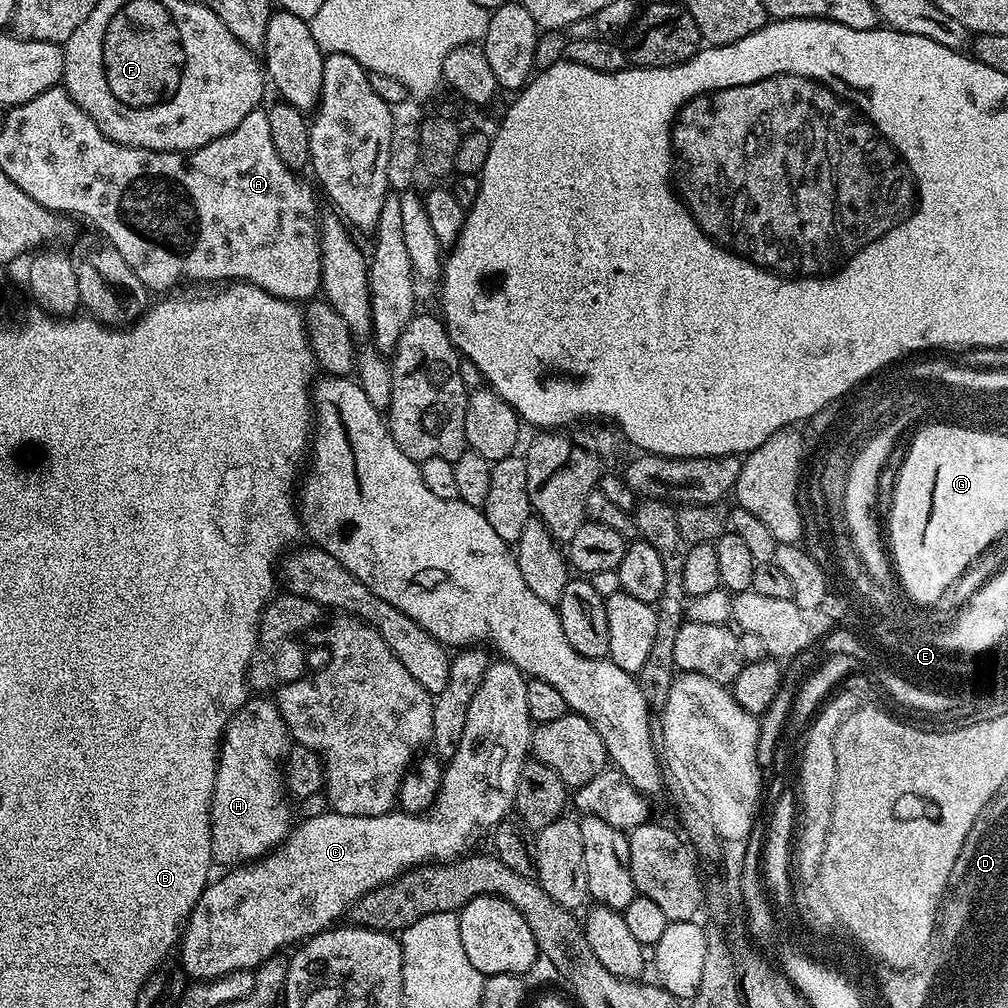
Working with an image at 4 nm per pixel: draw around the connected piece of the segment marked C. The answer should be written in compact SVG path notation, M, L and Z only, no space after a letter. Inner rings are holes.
M500 658L497 661L497 664L496 661L489 663L478 690L474 690L474 698L470 698L470 710L466 713L466 730L462 730L462 742L458 746L454 758L447 761L440 777L440 790L436 794L436 802L426 812L426 816L429 816L428 832L420 832L419 826L412 821L415 820L413 813L406 811L399 812L393 810L386 814L378 814L377 816L351 816L350 814L338 814L329 810L317 816L304 818L301 824L299 821L293 827L292 831L288 834L288 839L276 851L268 853L267 856L261 856L259 860L241 864L225 871L228 873L221 880L213 879L208 887L204 889L204 893L198 898L194 910L188 915L188 919L182 929L182 939L178 944L178 953L180 952L178 964L183 969L186 977L196 982L203 982L206 980L216 980L219 976L229 976L231 972L237 972L238 970L255 970L259 968L270 957L277 955L281 951L280 947L283 944L296 946L305 940L312 939L320 932L327 932L329 928L339 921L336 919L343 912L345 915L351 909L352 904L358 902L358 898L370 894L370 890L374 890L378 886L390 883L396 877L401 876L403 872L407 872L408 869L419 868L421 864L451 862L460 859L461 856L469 855L475 849L472 847L479 842L480 835L484 831L487 833L489 830L495 829L496 825L513 811L516 802L516 791L518 790L518 774L522 774L524 761L529 759L530 756L534 725L530 718L530 709L526 706L526 686L528 685L528 680L524 673L513 666L509 660Z

